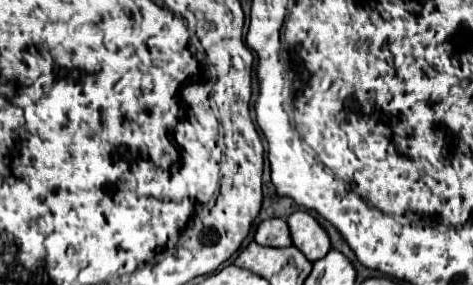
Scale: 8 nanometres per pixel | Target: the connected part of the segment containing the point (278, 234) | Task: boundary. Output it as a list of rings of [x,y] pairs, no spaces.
[[[283,219],[263,221],[257,227],[255,241],[261,243],[261,245],[269,245],[269,247],[289,247],[289,245],[293,245],[287,221],[283,221]]]

